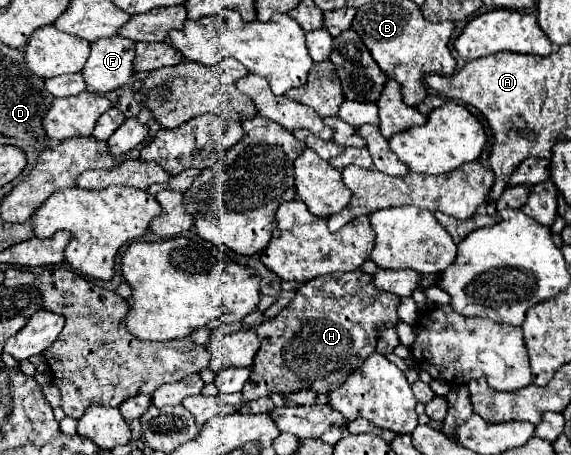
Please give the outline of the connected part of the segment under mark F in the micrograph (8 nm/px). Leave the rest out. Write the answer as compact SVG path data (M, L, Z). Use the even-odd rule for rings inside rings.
M122 36L92 42L92 54L82 70L90 92L106 94L126 86L134 74L136 50L132 40Z

